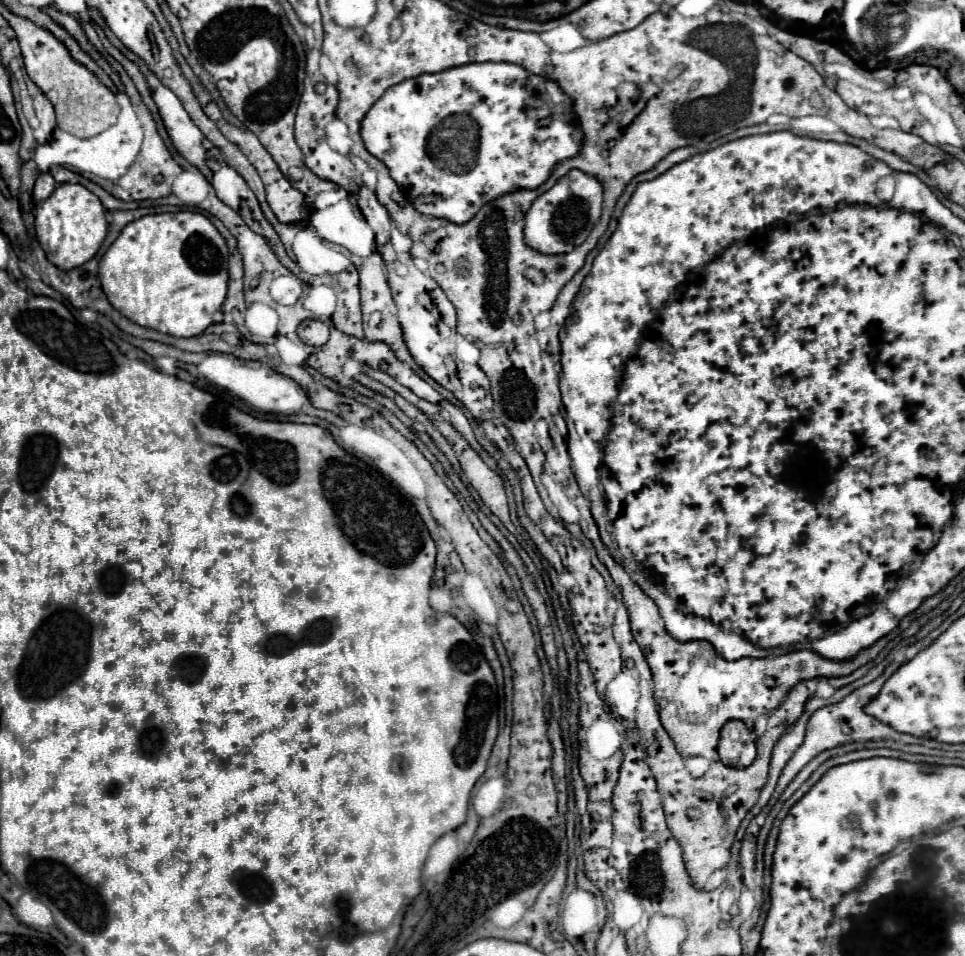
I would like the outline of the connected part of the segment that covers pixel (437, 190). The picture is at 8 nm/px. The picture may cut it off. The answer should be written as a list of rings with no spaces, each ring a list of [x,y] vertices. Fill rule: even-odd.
[[[508,62],[464,64],[464,66],[454,66],[454,68],[436,72],[436,74],[422,74],[418,78],[410,78],[410,80],[404,80],[400,84],[390,86],[384,92],[384,96],[364,116],[360,134],[362,134],[366,150],[386,164],[386,168],[388,168],[390,176],[394,178],[394,182],[402,188],[406,198],[412,202],[412,206],[420,214],[434,216],[434,218],[444,218],[444,220],[450,220],[454,224],[466,224],[476,216],[476,212],[484,204],[488,204],[488,202],[492,202],[492,200],[496,200],[500,196],[506,196],[506,194],[516,192],[516,190],[536,190],[538,186],[542,186],[550,178],[550,174],[552,174],[556,164],[576,156],[582,150],[582,140],[574,140],[574,130],[576,130],[578,122],[574,118],[572,106],[574,106],[572,98],[564,94],[564,90],[560,88],[560,84],[556,80],[536,76],[536,74],[528,72],[526,68],[522,68],[518,64],[508,64]],[[538,84],[544,84],[546,92],[538,92]]]

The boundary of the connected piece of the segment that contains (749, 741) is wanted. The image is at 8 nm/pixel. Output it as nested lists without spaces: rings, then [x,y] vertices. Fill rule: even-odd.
[[[730,720],[724,724],[720,732],[718,754],[720,760],[732,768],[748,768],[754,762],[756,744],[744,722]]]

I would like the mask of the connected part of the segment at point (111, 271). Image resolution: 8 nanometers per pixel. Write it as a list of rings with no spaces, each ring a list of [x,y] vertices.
[[[174,212],[142,216],[126,224],[114,244],[106,250],[98,266],[98,278],[108,302],[128,320],[170,334],[198,336],[212,324],[212,314],[220,310],[228,290],[228,246],[214,224],[200,212]]]

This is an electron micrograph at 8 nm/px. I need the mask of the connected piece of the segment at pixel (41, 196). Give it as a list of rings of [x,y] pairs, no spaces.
[[[40,174],[38,180],[36,180],[36,184],[34,184],[32,196],[34,196],[34,200],[40,204],[40,202],[44,202],[44,200],[54,192],[54,188],[56,188],[54,178],[52,178],[50,174]]]

